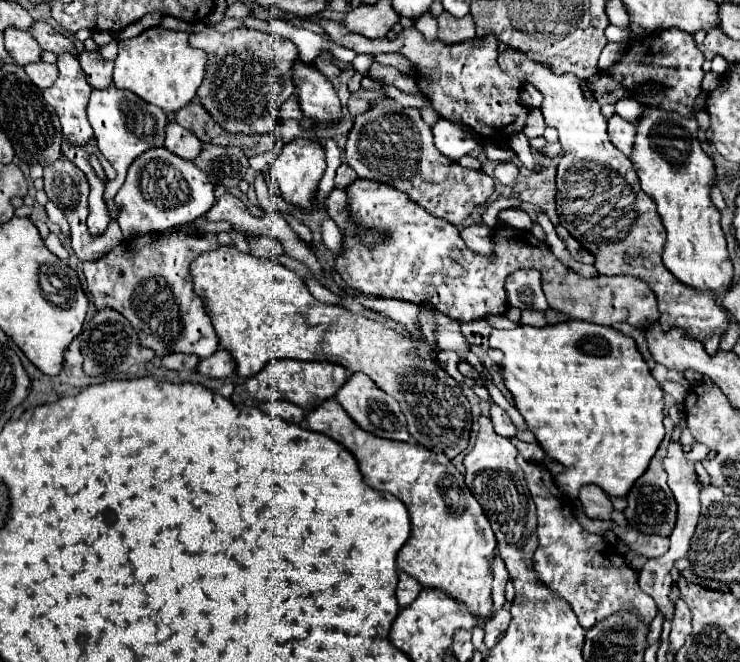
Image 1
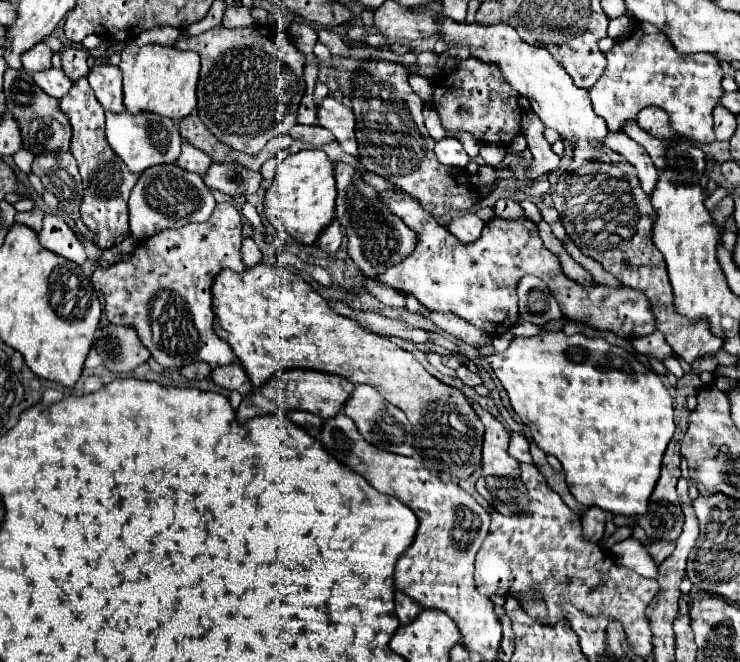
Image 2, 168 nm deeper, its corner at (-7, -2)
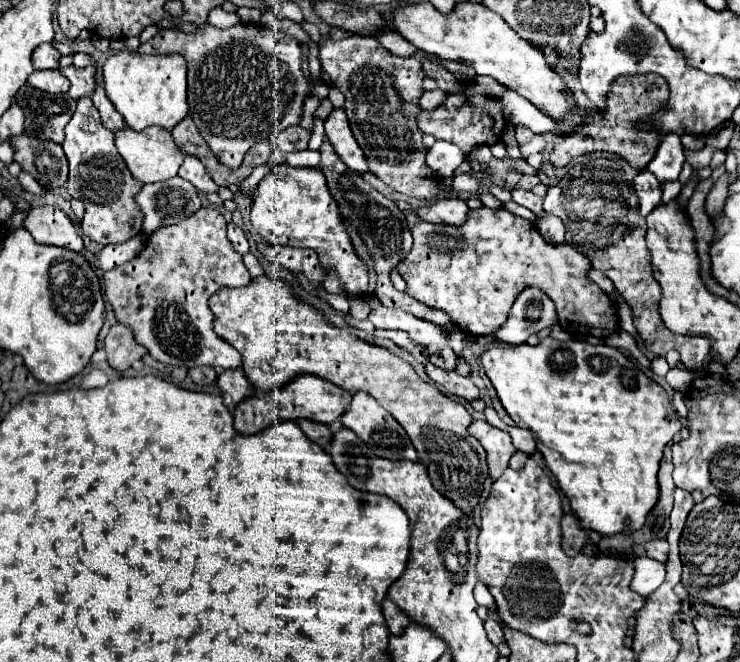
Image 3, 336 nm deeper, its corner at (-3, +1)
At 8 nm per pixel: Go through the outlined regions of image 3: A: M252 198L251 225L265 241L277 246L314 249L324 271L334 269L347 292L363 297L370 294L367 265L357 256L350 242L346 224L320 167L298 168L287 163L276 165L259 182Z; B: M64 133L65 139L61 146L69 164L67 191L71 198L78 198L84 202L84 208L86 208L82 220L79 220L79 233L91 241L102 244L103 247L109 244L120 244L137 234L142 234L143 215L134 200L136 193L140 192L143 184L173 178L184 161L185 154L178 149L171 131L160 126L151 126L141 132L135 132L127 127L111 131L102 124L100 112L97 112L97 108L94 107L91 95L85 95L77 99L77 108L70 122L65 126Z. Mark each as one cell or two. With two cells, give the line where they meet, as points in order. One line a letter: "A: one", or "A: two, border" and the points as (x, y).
A: one
B: two, border (113, 131), (112, 135), (116, 151), (123, 159), (127, 169), (143, 183)

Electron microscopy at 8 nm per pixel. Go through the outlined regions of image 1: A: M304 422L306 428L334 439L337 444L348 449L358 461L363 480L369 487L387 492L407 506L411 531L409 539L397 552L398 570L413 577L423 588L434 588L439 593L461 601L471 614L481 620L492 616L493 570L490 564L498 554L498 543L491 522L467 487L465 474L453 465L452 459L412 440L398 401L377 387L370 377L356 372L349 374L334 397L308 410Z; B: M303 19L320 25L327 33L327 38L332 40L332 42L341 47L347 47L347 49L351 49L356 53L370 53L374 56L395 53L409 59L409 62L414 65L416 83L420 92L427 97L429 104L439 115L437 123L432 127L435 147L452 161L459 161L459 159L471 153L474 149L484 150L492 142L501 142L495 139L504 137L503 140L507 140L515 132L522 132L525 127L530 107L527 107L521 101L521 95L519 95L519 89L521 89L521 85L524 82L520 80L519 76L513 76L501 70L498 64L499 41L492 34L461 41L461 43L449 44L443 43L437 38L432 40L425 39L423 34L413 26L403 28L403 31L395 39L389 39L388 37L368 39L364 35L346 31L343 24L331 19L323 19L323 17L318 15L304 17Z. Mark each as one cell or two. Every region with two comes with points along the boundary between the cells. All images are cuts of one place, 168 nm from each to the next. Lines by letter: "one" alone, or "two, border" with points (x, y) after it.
A: two, border (334, 396), (341, 407), (366, 431), (389, 439), (412, 441)
B: two, border (439, 117), (441, 116), (462, 124), (492, 141)

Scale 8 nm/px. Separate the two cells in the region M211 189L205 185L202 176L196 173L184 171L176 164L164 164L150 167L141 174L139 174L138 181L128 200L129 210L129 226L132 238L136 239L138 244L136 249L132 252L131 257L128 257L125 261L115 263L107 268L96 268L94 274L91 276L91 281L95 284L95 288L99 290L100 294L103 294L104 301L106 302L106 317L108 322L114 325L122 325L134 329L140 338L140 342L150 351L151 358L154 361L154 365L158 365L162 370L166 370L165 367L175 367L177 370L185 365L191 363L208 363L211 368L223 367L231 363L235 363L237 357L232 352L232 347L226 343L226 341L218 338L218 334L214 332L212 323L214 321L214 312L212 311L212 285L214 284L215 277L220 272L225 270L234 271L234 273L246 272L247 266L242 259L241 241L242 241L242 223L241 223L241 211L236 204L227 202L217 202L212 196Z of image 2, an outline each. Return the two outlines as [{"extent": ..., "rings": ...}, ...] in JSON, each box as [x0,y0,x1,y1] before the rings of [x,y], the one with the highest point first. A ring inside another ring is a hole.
[{"extent":[128,164,217,243],"rings":[[[176,164],[157,165],[145,170],[139,174],[128,200],[132,238],[139,243],[165,229],[178,229],[189,223],[207,221],[217,202],[210,190],[202,176],[184,171]]]},{"extent":[91,202,247,370],"rings":[[[216,202],[214,212],[204,222],[189,223],[178,229],[165,229],[143,239],[137,244],[131,257],[125,261],[115,263],[107,268],[96,268],[91,276],[95,288],[103,294],[106,302],[106,317],[114,325],[122,325],[134,329],[140,342],[150,351],[154,365],[162,370],[165,367],[175,367],[177,370],[191,363],[208,363],[211,368],[223,367],[235,363],[237,357],[232,352],[232,347],[226,341],[218,338],[212,323],[212,285],[215,277],[225,270],[234,273],[246,272],[247,266],[242,259],[242,223],[241,211],[236,204]]]}]

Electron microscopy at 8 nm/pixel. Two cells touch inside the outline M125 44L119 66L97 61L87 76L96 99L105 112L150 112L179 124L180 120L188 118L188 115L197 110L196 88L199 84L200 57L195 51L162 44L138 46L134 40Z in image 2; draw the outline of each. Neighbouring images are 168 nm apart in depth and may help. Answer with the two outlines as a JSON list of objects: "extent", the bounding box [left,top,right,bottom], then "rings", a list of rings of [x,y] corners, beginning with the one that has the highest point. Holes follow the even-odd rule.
[{"extent":[119,40,200,124],"rings":[[[134,40],[125,42],[125,44],[126,48],[121,53],[119,63],[119,69],[123,75],[125,111],[131,114],[156,113],[179,124],[180,120],[188,118],[188,115],[197,110],[196,88],[199,84],[200,57],[195,51],[180,50],[176,46],[163,46],[162,44],[138,46]]]},{"extent":[87,61,125,114],"rings":[[[97,61],[90,68],[87,80],[92,87],[98,103],[105,112],[119,114],[125,111],[123,102],[123,75],[119,66]]]}]

